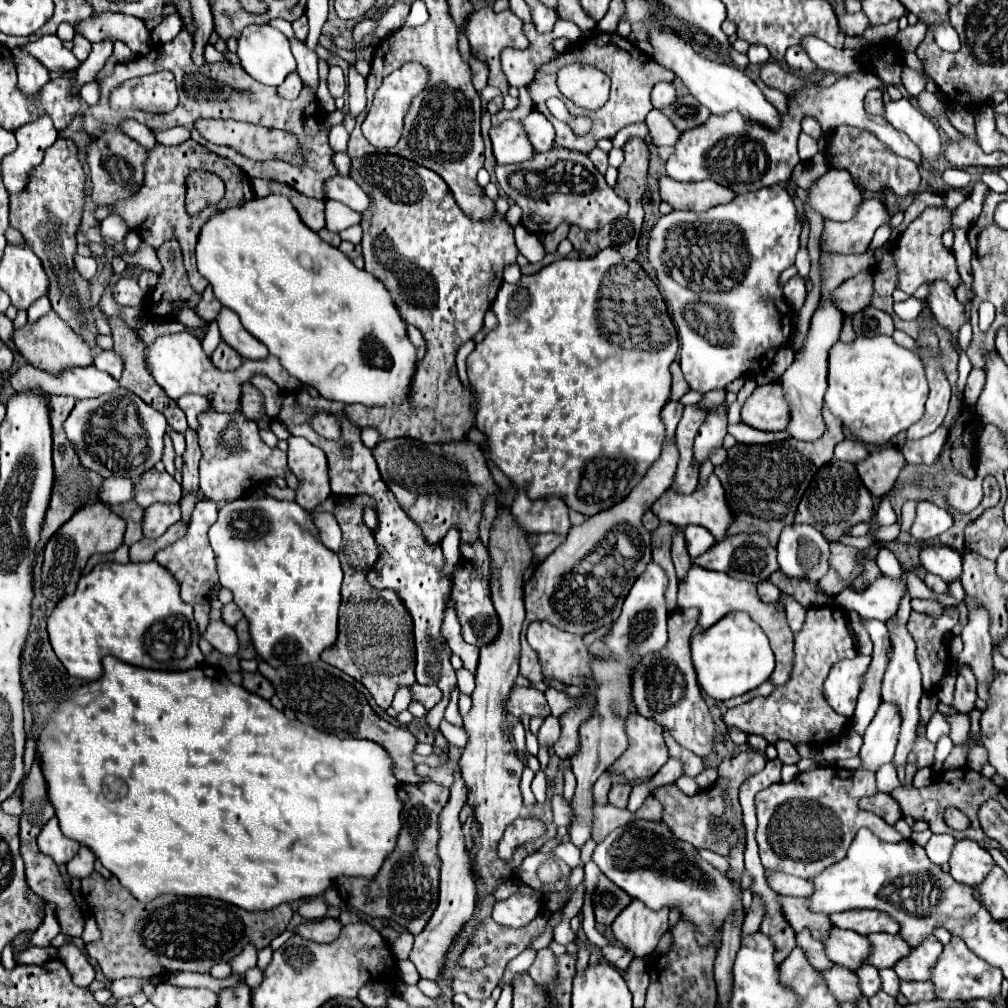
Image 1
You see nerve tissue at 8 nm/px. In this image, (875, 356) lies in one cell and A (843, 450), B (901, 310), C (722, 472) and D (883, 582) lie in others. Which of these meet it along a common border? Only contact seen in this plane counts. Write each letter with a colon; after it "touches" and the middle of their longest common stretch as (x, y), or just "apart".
A: touches (859, 440)
B: apart
C: touches (836, 417)
D: apart

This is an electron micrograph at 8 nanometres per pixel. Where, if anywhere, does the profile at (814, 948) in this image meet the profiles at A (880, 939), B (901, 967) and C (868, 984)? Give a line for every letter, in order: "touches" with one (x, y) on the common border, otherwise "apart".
A: apart
B: apart
C: apart

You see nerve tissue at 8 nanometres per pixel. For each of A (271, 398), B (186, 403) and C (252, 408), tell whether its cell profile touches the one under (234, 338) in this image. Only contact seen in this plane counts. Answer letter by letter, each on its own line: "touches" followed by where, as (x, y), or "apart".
A: apart
B: apart
C: apart

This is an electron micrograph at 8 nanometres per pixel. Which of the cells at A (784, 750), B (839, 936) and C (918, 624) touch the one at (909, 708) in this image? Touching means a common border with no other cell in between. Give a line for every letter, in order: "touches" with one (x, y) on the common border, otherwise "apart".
A: apart
B: apart
C: touches (916, 658)

